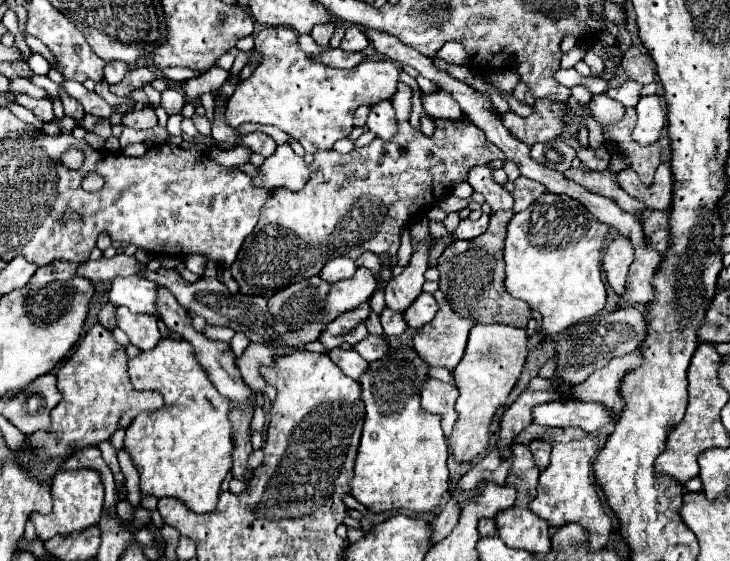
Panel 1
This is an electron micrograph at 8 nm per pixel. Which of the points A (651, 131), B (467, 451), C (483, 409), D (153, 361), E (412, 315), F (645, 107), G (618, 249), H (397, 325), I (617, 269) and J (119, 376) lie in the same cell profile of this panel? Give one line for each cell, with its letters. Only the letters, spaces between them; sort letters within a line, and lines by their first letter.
A F
B C
D
E
G I
H
J

